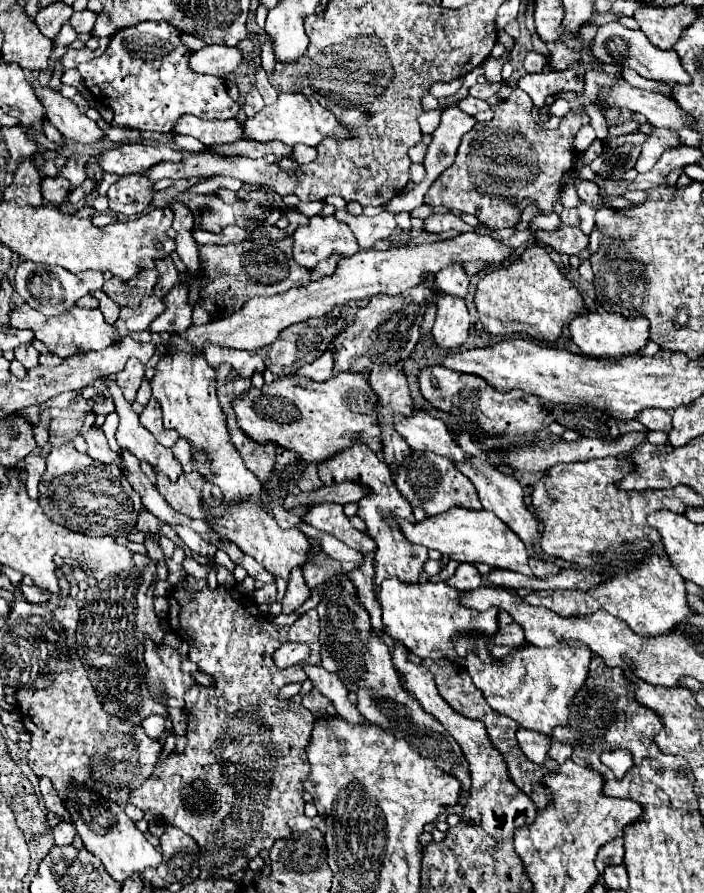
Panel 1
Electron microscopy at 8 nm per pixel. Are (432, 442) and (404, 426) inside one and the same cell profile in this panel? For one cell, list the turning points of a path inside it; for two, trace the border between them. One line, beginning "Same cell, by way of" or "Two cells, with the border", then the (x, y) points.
Same cell, by way of (418, 433)

